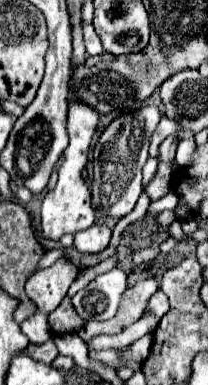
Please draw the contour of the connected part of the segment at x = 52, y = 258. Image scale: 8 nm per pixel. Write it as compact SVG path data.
M51 249L47 250L45 252L45 255L38 263L36 270L45 269L47 267L50 267L54 264L56 260L58 260L60 257L65 257L65 251L59 250L59 249Z

